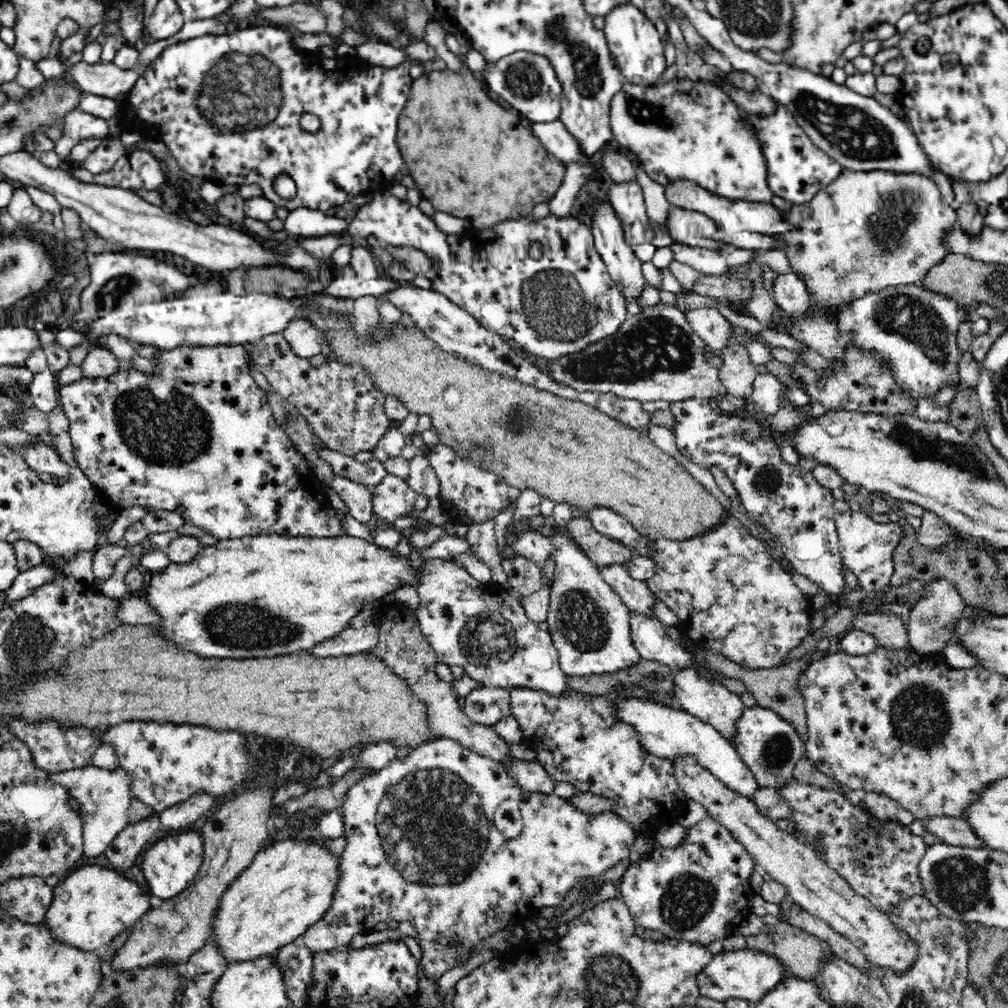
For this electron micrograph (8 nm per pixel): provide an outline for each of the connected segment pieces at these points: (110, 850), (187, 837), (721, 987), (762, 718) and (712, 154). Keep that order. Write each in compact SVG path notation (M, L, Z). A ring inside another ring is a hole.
M156 815L146 820L140 821L131 827L128 827L127 830L122 831L113 841L108 848L105 850L105 856L107 856L110 864L114 865L113 871L118 873L120 876L124 877L126 870L136 864L136 860L140 858L142 850L147 842L156 834L158 830L159 821L157 820Z
M185 831L156 841L144 852L142 874L145 877L151 898L160 902L176 898L181 892L192 886L203 862L203 844L201 835Z
M745 948L737 951L724 950L712 956L708 964L698 972L696 984L700 996L704 998L724 1003L729 998L739 998L753 1003L759 1001L766 992L770 992L783 979L782 967L774 957Z
M758 704L755 707L745 707L736 718L733 732L726 739L740 757L740 762L750 771L757 788L778 791L795 780L794 769L804 755L804 743L796 735L795 729L772 710Z
M681 80L655 87L626 81L611 98L609 120L614 146L622 151L636 153L647 176L660 185L682 176L688 177L690 181L698 181L700 185L708 186L708 189L730 200L770 203L773 196L765 184L764 160L754 141L746 132L738 129L737 118L741 113L745 112L732 99L728 99L720 87L708 82Z

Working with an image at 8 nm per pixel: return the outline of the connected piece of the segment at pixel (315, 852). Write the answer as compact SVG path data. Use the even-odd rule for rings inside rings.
M292 838L270 841L220 894L209 921L207 946L212 946L224 964L274 956L278 948L297 940L328 910L338 880L336 862L327 849L313 842Z

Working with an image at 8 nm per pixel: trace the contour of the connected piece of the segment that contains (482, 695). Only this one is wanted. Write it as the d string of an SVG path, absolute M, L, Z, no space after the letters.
M514 687L474 689L468 696L461 699L466 717L471 722L492 727L498 720L510 716L511 692Z

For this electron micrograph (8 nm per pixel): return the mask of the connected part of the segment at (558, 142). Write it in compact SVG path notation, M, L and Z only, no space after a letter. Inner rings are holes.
M559 120L549 122L529 122L529 130L548 153L563 163L582 161L578 156L577 144Z

